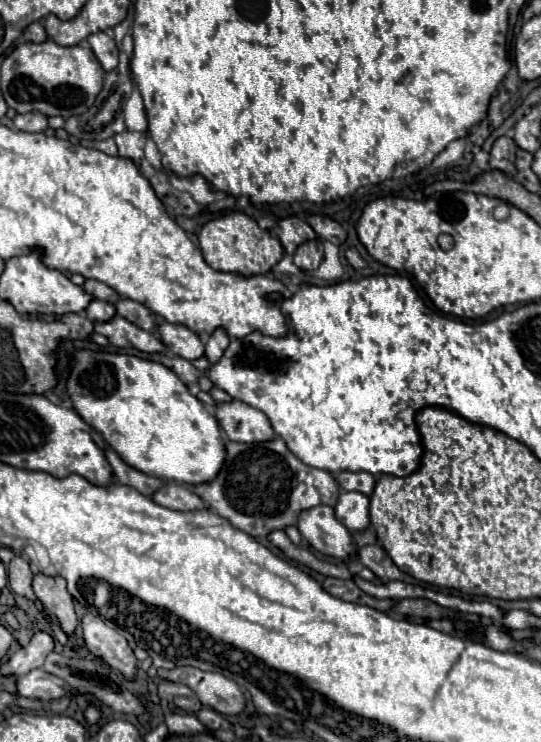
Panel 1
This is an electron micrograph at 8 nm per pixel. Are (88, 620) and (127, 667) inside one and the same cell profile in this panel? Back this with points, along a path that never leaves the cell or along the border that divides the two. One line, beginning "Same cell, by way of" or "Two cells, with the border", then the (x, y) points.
Same cell, by way of (130, 666)

